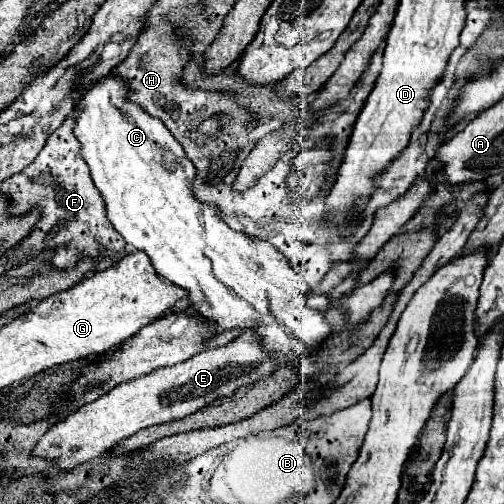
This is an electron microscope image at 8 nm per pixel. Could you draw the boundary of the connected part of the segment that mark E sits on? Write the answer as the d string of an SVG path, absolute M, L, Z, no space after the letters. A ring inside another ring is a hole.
M242 333L242 337L230 341L224 347L206 349L174 367L162 367L140 379L114 387L104 397L80 407L76 413L52 425L38 439L32 455L52 461L54 467L62 473L72 471L86 461L98 459L118 441L134 435L136 431L184 419L186 415L202 409L206 403L232 395L238 387L250 385L276 369L276 359L272 359L270 353L262 351L260 341L250 333Z

